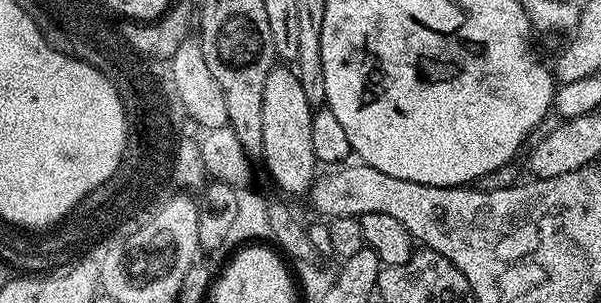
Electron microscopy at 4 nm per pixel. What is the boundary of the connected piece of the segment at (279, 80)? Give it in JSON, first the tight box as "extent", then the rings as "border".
{"extent":[261,67,319,194],"border":[[[274,67],[263,87],[263,151],[261,157],[273,181],[285,193],[306,194],[312,188],[319,162],[311,140],[314,106],[307,103],[303,83],[289,67]]]}

